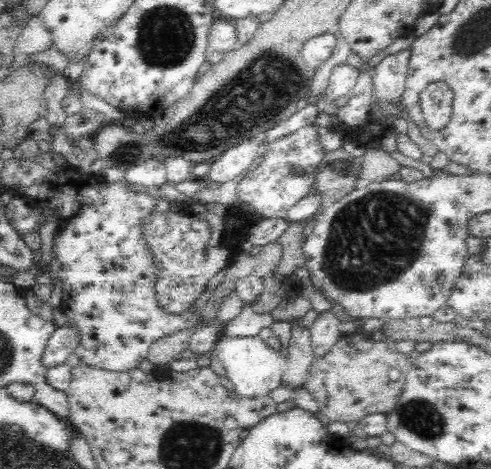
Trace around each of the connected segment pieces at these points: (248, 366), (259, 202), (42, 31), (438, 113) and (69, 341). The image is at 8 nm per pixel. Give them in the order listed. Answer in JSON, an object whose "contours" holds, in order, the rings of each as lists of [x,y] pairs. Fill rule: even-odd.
{"contours":[[[[224,335],[222,340],[216,343],[213,353],[225,368],[227,378],[236,387],[236,395],[245,398],[259,398],[267,396],[272,390],[279,388],[282,383],[282,358],[280,353],[273,350],[260,338],[259,335],[253,337],[228,336]]],[[[316,124],[302,127],[300,130],[285,136],[284,138],[268,143],[264,148],[265,157],[256,169],[245,173],[239,178],[237,195],[241,206],[252,214],[252,222],[265,218],[283,218],[287,216],[287,210],[312,192],[315,177],[314,170],[318,168],[325,151],[316,141]],[[290,166],[300,166],[306,170],[306,176],[296,176],[290,171]]],[[[32,16],[25,24],[25,27],[16,40],[16,45],[13,50],[15,57],[12,66],[15,70],[22,69],[30,63],[28,54],[46,51],[53,46],[50,32],[47,32],[47,29],[42,25],[40,16]]],[[[444,82],[430,83],[420,95],[420,105],[426,111],[424,119],[430,128],[444,128],[451,116],[452,92]]],[[[70,325],[58,327],[47,340],[40,361],[46,370],[64,364],[68,355],[74,353],[76,346],[78,346],[78,331]]]]}

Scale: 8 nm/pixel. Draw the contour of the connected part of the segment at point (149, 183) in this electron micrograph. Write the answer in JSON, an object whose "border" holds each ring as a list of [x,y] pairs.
{"border":[[[156,158],[128,165],[123,182],[137,189],[161,186],[167,183],[167,170],[163,161]]]}

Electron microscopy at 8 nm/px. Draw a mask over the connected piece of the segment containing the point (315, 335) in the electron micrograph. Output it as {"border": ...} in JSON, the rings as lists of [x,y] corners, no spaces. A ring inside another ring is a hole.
{"border":[[[332,309],[318,312],[314,322],[309,326],[311,345],[315,356],[326,354],[339,339],[340,321]]]}

